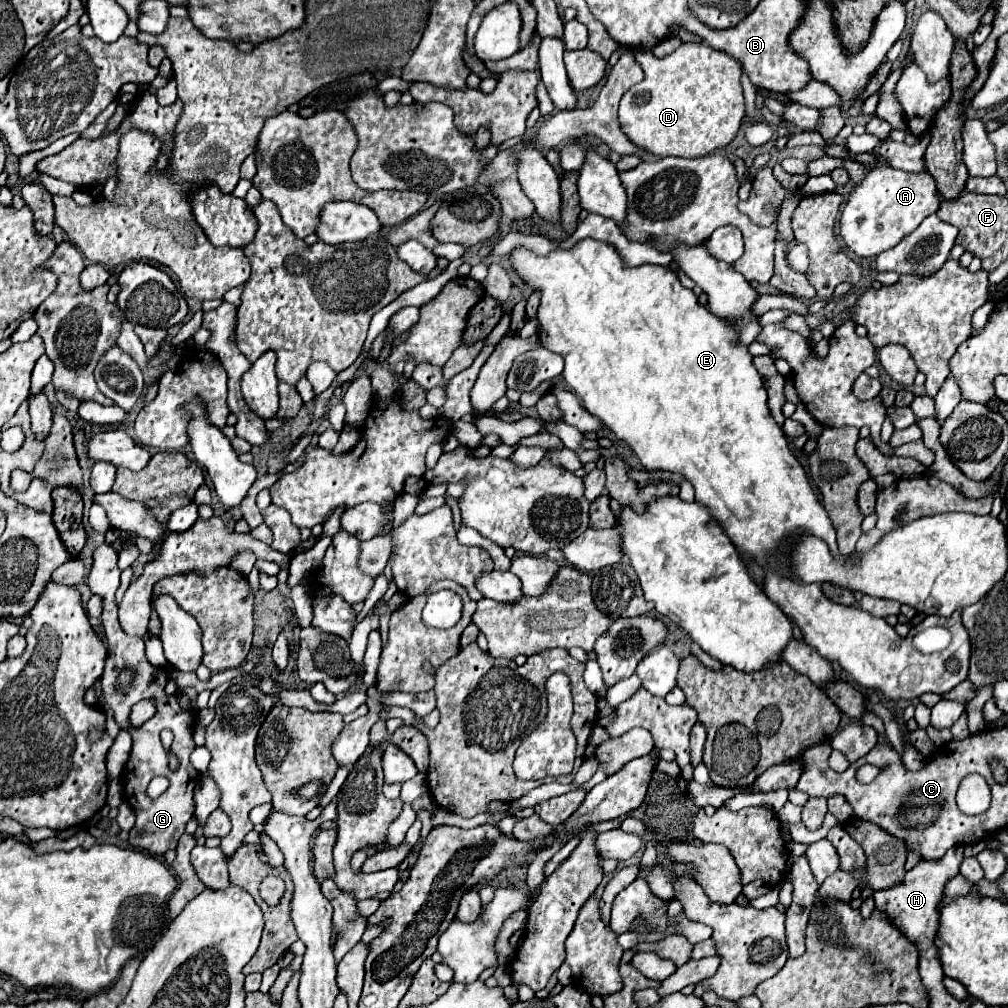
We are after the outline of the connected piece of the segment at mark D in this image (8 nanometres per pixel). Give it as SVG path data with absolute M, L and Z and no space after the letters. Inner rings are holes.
M683 43L673 55L663 59L657 59L651 51L635 53L635 57L645 79L633 85L619 103L621 131L633 145L659 159L705 157L735 139L745 117L745 99L741 89L743 69L733 57L705 43ZM637 93L639 99L631 99ZM631 101L637 107L637 121L631 115Z

